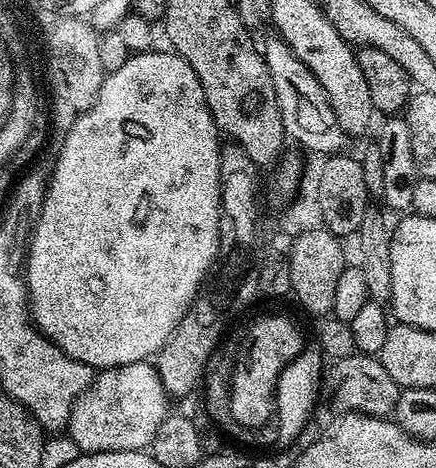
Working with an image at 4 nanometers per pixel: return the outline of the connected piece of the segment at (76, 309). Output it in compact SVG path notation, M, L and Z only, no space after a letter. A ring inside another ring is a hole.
M172 52L157 53L134 53L127 64L123 64L123 68L108 71L99 88L99 96L95 96L93 103L76 115L73 127L66 132L65 139L61 142L53 175L48 175L41 215L33 228L33 237L28 239L27 253L23 258L23 277L29 295L29 317L33 319L34 326L67 356L94 368L135 364L158 354L175 332L179 320L183 320L187 308L191 308L202 282L209 274L211 264L217 259L223 181L221 146L217 143L219 131L207 108L203 84L199 84L199 76L191 72L191 64Z

